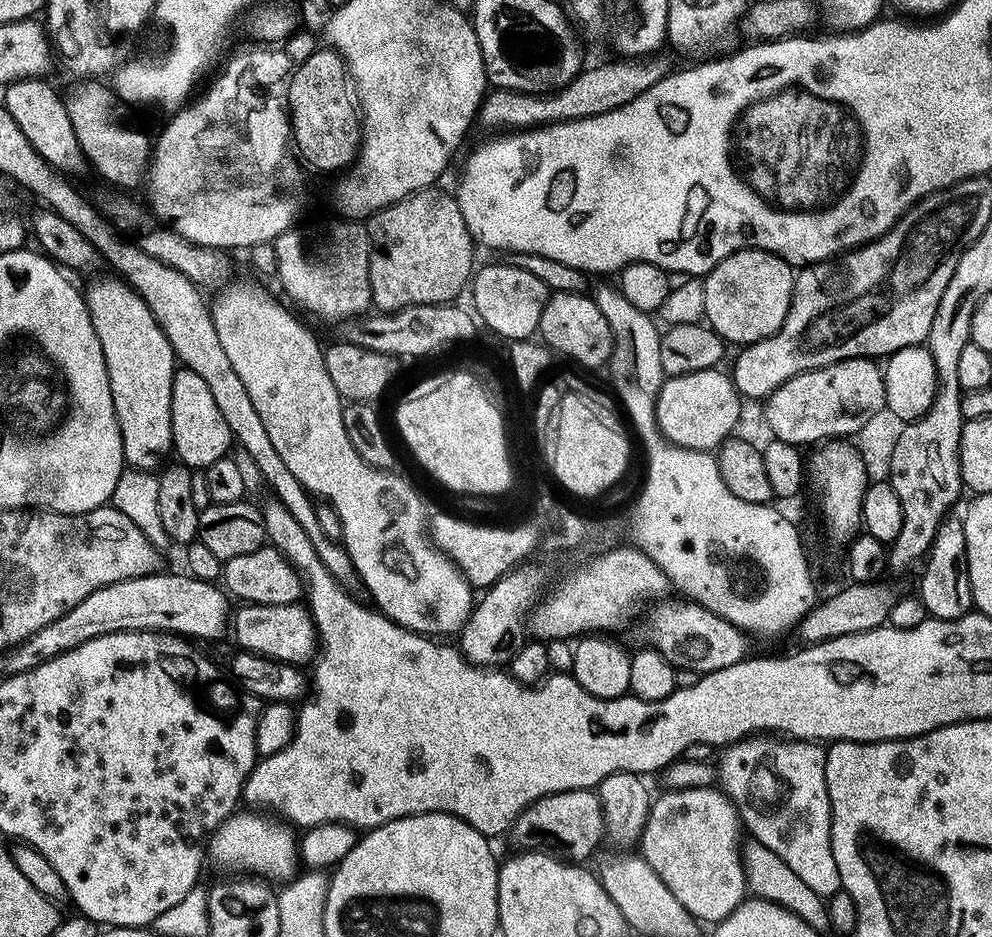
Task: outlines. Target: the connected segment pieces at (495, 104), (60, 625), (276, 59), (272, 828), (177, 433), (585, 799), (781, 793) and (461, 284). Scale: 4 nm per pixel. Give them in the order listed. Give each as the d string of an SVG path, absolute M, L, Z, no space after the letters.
M665 50L649 61L635 62L600 62L600 65L591 65L583 72L577 81L572 82L560 92L539 94L530 96L521 94L503 93L491 91L481 104L478 113L478 122L483 129L491 130L502 126L546 124L564 118L584 118L587 115L599 114L600 111L612 110L616 106L625 105L631 99L636 98L642 91L660 84L674 71L678 58L673 52Z
M179 572L174 575L134 578L106 586L105 589L93 593L93 596L87 597L75 609L34 633L19 647L11 649L3 657L3 671L6 674L18 673L56 654L65 653L95 635L134 627L165 627L188 634L198 642L213 640L216 644L231 645L235 639L238 601L224 592L219 592L212 582L200 576Z
M246 46L240 50L229 53L225 62L221 65L218 81L211 87L206 96L199 100L197 104L186 108L177 109L169 119L168 123L159 129L156 141L144 154L142 162L142 178L138 192L134 194L138 206L146 210L146 214L153 219L156 227L167 230L171 235L179 237L181 241L187 242L191 246L222 249L226 246L246 246L252 247L258 243L275 241L276 236L286 230L286 226L295 221L296 202L295 200L280 192L276 182L276 170L284 158L286 146L289 147L291 128L288 112L288 79L284 72L284 60L280 54L273 54L269 49L262 47Z
M247 799L241 801L239 804L235 804L229 812L224 813L214 825L215 831L213 831L210 837L210 860L216 864L221 864L224 868L229 868L229 873L236 874L241 868L241 873L251 874L256 878L263 878L268 882L277 882L276 880L282 880L281 882L288 882L297 875L298 869L298 836L292 832L299 833L301 828L292 816L286 816L280 812L275 812L272 808L256 800Z
M177 363L170 378L170 440L176 443L175 451L192 461L193 465L206 466L214 458L225 455L229 451L228 443L233 443L233 434L229 423L214 395L210 382L206 382L206 374L189 364Z
M564 788L560 792L543 792L537 796L510 825L511 835L516 835L516 848L520 850L543 850L565 862L583 865L596 852L600 843L605 843L605 820L600 803L593 789Z
M779 734L773 735L771 739L772 744L767 744L764 738L745 738L717 747L714 761L718 771L714 785L715 791L720 791L721 796L740 814L741 818L739 817L739 819L745 825L748 823L752 827L752 832L756 835L753 836L755 843L774 850L774 854L778 854L778 858L782 858L782 862L786 862L786 866L790 866L790 870L794 870L794 874L798 874L798 878L802 878L802 882L806 882L806 886L810 886L810 890L814 890L814 894L831 898L836 892L841 891L838 866L834 862L834 854L832 853L832 831L836 825L836 803L832 797L832 787L830 786L830 762L832 761L833 741L816 738L796 738Z
M440 190L421 192L395 204L385 212L367 221L368 265L372 279L372 295L375 311L386 318L404 315L421 307L459 305L469 295L474 275L472 255L474 249L468 242L468 235L452 205L451 195L444 196Z

